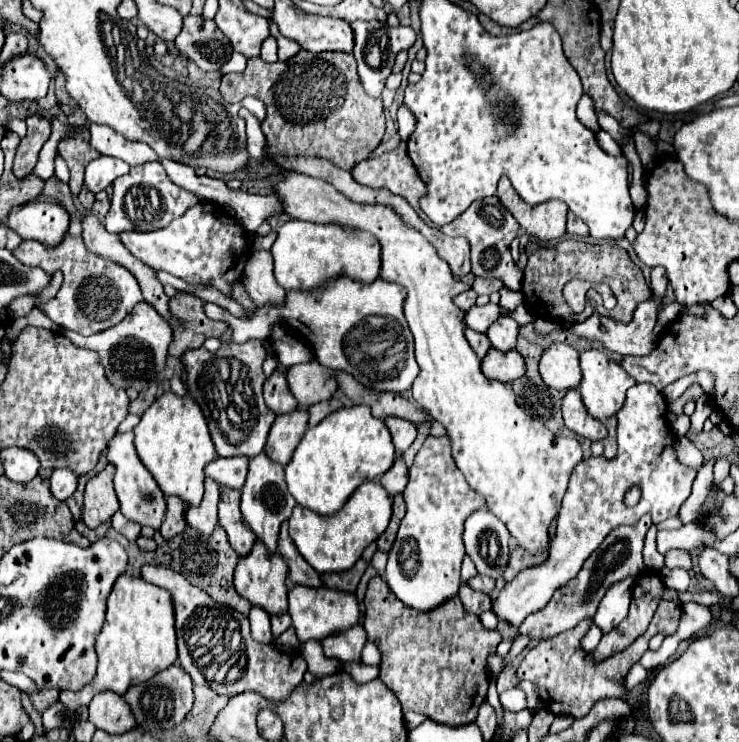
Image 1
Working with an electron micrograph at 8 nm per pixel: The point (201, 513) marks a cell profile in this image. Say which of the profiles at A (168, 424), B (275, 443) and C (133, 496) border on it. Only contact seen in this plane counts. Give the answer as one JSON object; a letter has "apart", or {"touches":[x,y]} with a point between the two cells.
{"A":{"touches":[202,495]},"B":"apart","C":"apart"}

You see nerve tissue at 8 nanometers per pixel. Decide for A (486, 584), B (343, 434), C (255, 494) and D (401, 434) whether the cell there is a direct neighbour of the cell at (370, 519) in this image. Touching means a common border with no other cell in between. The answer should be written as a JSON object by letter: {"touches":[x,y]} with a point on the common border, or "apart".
{"A":"apart","B":{"touches":[340,507]},"C":{"touches":[291,512]},"D":"apart"}

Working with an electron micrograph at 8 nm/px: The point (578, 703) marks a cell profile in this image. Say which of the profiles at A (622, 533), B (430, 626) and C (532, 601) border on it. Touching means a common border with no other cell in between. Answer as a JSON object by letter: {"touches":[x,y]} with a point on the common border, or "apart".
{"A":{"touches":[566,630]},"B":"apart","C":"apart"}

